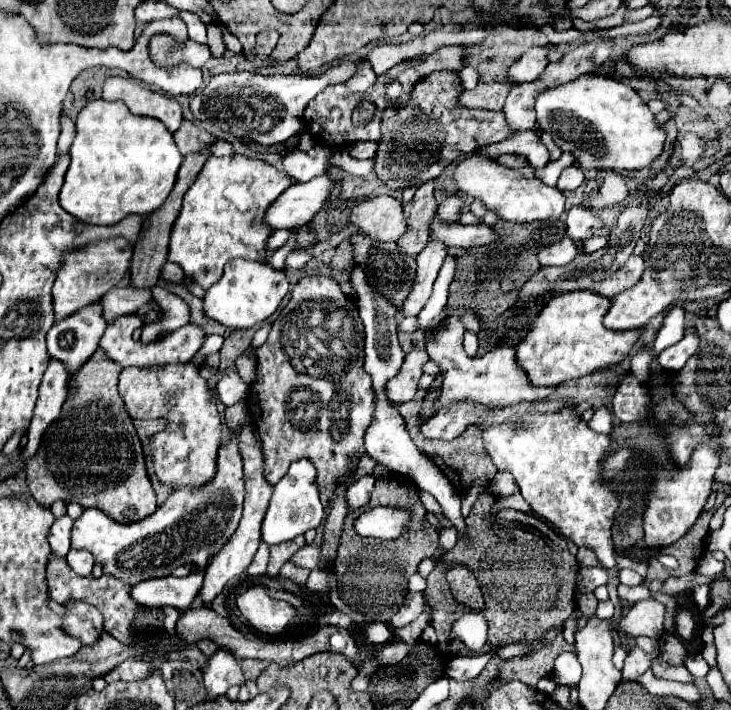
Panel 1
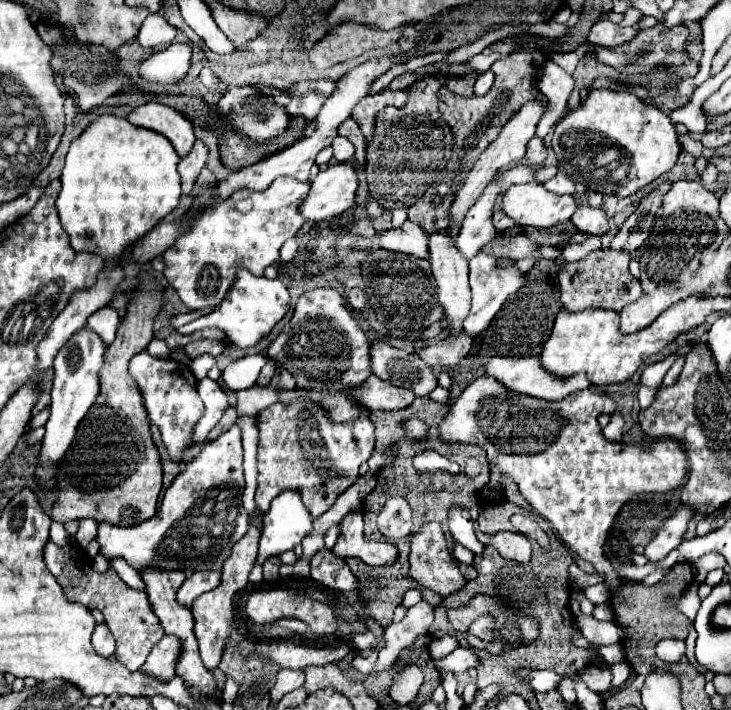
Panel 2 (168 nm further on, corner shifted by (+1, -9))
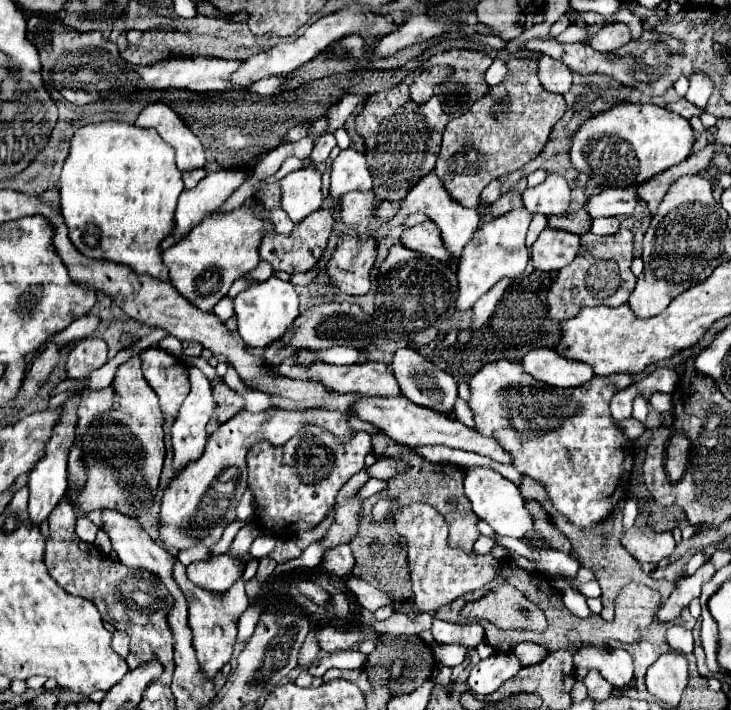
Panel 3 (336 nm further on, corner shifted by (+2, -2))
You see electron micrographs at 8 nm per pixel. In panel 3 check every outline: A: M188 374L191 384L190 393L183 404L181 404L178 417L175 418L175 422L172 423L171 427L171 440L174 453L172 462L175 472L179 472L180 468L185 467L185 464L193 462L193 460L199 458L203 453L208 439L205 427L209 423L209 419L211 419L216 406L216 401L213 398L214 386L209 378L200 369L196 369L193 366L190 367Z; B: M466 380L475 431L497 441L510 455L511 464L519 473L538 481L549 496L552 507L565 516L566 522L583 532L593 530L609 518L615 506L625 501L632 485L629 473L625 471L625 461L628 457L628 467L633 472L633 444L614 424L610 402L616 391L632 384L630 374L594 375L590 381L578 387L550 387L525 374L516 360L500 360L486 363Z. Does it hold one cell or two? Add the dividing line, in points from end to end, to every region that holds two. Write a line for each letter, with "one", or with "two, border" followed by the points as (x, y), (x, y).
A: one
B: one

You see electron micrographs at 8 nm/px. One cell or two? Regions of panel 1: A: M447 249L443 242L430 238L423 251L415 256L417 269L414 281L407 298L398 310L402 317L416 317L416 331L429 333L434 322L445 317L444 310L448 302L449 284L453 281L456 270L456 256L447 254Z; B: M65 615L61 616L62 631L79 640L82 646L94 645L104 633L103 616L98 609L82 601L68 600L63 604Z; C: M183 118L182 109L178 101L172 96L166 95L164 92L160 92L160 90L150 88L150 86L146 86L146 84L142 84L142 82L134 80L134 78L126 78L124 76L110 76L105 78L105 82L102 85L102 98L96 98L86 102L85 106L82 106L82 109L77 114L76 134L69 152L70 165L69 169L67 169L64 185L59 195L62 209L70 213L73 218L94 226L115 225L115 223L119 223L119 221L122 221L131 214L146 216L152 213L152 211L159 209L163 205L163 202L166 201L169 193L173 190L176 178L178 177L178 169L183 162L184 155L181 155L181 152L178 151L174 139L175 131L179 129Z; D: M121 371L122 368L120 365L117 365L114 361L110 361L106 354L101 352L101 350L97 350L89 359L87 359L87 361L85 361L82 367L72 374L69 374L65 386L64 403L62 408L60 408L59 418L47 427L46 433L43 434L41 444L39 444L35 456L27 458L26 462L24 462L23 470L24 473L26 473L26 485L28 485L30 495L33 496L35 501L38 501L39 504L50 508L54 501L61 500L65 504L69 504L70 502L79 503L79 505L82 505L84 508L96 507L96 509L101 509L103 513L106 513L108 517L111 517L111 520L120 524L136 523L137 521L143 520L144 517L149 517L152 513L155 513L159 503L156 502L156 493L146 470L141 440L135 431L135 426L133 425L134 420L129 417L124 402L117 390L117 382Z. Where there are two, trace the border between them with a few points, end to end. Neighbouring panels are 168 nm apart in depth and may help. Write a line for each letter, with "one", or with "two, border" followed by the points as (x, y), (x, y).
A: two, border (448, 254), (444, 258), (432, 284), (430, 297), (416, 316)
B: one
C: two, border (102, 98), (109, 101), (120, 100), (134, 114), (154, 117), (173, 134)
D: one

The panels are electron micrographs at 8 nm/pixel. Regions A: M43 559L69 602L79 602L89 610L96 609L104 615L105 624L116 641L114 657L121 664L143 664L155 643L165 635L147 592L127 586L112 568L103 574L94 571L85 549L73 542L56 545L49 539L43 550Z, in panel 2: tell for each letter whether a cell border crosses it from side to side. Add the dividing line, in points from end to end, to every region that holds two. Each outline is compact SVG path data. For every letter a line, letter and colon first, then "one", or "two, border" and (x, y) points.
A: one

